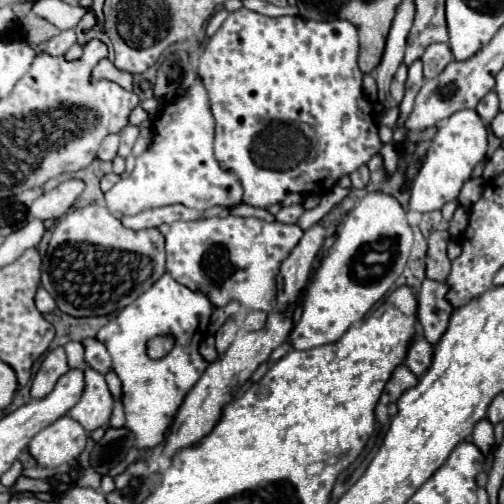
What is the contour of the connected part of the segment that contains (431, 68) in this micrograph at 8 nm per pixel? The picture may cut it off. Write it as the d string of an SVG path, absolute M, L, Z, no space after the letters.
M442 42L430 44L430 46L426 48L426 52L422 54L424 78L426 78L426 80L436 78L452 60L454 60L454 58L452 58L452 52L450 52L450 46L448 46L448 44L442 44Z

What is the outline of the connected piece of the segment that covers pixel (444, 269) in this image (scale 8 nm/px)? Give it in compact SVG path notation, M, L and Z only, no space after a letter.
M440 228L430 234L428 238L428 252L426 252L426 278L444 282L450 272L450 260L446 256L448 244L448 230Z

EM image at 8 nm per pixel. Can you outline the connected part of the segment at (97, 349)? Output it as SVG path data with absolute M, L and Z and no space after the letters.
M86 338L82 340L84 344L84 360L88 364L88 368L106 374L112 368L112 358L108 354L108 350L104 348L102 342L98 342L96 338Z

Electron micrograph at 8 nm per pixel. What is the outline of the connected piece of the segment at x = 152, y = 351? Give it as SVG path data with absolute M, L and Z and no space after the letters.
M156 336L148 342L148 356L152 360L158 360L158 358L166 356L172 350L172 346L174 346L172 336Z

